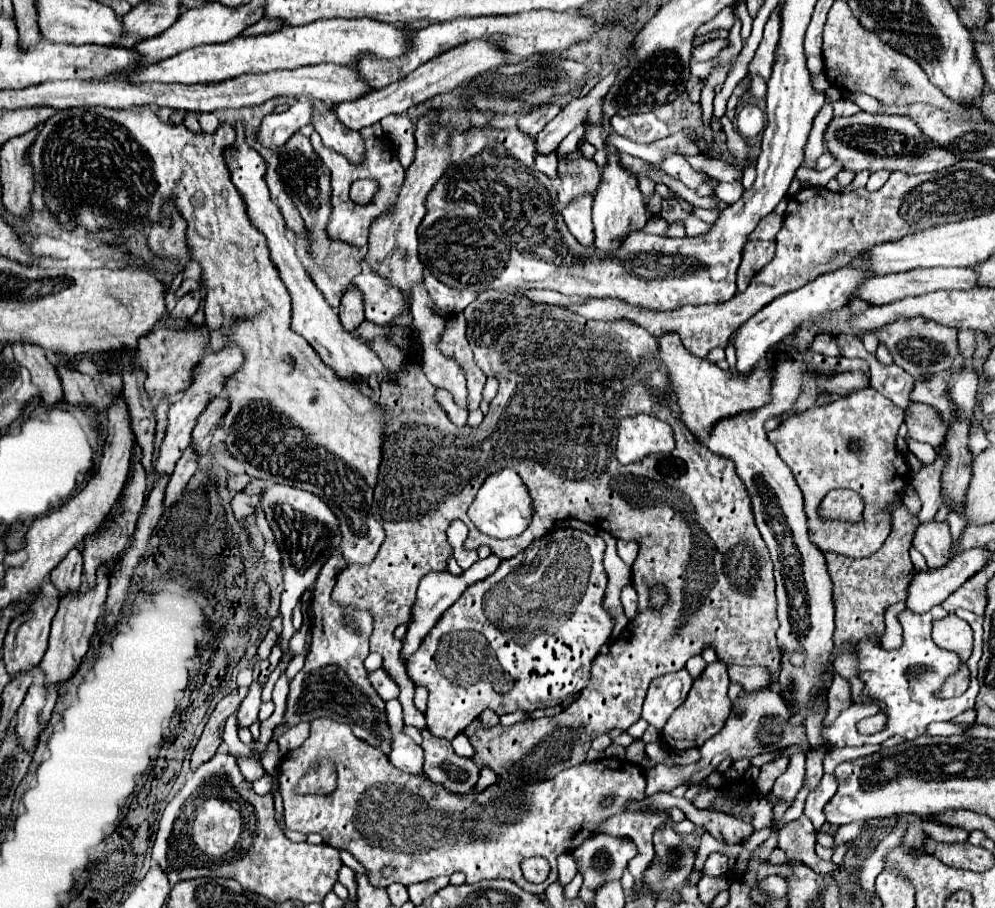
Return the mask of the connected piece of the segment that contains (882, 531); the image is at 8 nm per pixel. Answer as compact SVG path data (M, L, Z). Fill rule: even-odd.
M869 387L825 407L811 407L767 433L801 485L809 535L822 551L859 558L859 553L867 557L883 545L891 529L891 505L901 499L905 473L909 473L905 457L895 449L897 429L903 419L905 411L901 407ZM831 489L853 489L863 497L865 511L859 523L819 518L817 509Z

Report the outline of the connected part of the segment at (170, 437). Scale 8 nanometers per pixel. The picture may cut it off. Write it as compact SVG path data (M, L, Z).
M227 345L225 349L221 349L221 351L217 351L217 353L211 351L211 353L201 361L201 365L199 365L199 369L197 369L195 381L189 385L187 391L183 391L181 399L179 399L177 403L173 403L171 409L169 409L167 435L165 435L163 443L161 443L161 453L159 453L159 459L157 459L157 477L159 477L161 473L173 471L177 459L183 455L185 447L191 443L191 433L193 433L193 427L195 427L195 423L197 423L197 417L205 411L205 407L209 405L209 401L215 399L215 397L221 393L221 389L225 387L227 379L241 367L241 363L243 363L243 351L241 351L239 345Z

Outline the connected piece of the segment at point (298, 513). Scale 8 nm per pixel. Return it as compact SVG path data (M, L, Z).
M273 485L263 491L263 511L275 533L277 547L283 557L283 581L285 589L281 595L281 617L283 617L283 647L287 647L289 637L295 633L291 625L291 611L299 603L303 591L315 583L321 565L339 549L341 531L333 511L317 495L287 485Z

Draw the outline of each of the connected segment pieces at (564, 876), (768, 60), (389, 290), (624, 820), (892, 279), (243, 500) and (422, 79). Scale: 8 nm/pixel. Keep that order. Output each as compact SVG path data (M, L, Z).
M561 855L557 859L557 865L559 865L559 883L565 887L575 875L577 875L577 863L573 861L571 855Z
M775 7L773 13L769 15L767 23L765 23L762 40L748 65L747 76L744 81L739 83L745 88L751 88L751 81L755 74L761 76L766 82L770 79L781 33L779 27L781 27L781 13L777 13L777 7Z
M363 271L349 283L363 297L365 319L377 325L389 323L393 317L405 311L405 297L399 289L391 287L383 277L373 271Z
M625 811L617 817L611 817L600 825L601 832L615 837L631 839L637 845L639 855L631 861L631 869L635 873L645 871L645 865L653 861L653 843L651 835L657 825L661 825L663 815L661 813L641 813L641 811Z
M933 267L933 269L911 269L909 273L891 273L885 277L869 277L857 291L851 295L851 299L861 299L869 305L885 305L889 301L897 301L901 297L911 297L911 295L925 295L933 293L939 289L975 289L975 273L973 269L957 269L957 267Z
M242 492L236 493L231 501L232 510L236 520L246 518L254 512L257 502L259 501L258 496L248 495Z
M471 41L467 45L461 45L457 49L451 49L439 57L435 57L433 61L417 67L413 73L409 73L407 77L403 77L401 81L393 83L393 85L387 85L387 87L381 87L381 89L375 89L373 93L367 93L367 97L359 97L357 101L347 101L347 103L341 103L335 111L337 111L337 117L339 121L349 127L349 129L363 129L363 127L369 127L377 121L381 121L385 115L391 115L391 113L405 113L411 105L419 105L439 93L445 93L445 91L451 91L455 87L459 87L461 83L465 81L471 81L479 75L483 75L485 71L491 71L503 63L509 61L509 55L499 49L499 45L491 43L491 41Z

